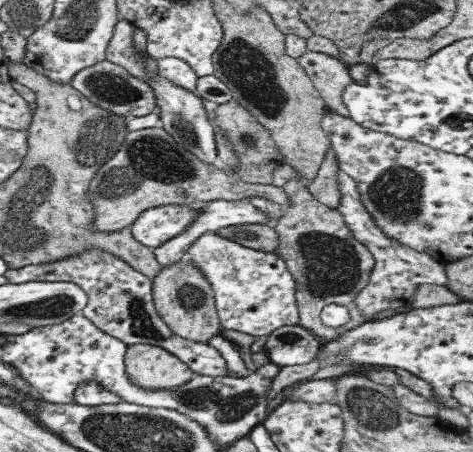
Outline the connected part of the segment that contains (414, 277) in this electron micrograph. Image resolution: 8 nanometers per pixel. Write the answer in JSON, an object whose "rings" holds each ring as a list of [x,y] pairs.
{"rings":[[[341,169],[338,170],[338,187],[341,191],[341,200],[337,210],[343,215],[344,222],[352,236],[371,252],[375,260],[375,268],[371,271],[367,287],[355,297],[356,305],[366,321],[371,321],[381,311],[391,309],[398,312],[399,308],[411,305],[415,290],[421,284],[447,286],[445,264],[435,261],[430,255],[402,246],[394,239],[387,237],[375,225],[371,214],[365,210],[355,179]]]}

